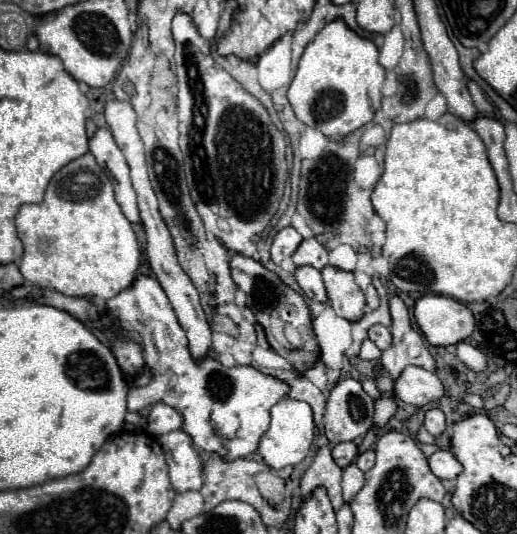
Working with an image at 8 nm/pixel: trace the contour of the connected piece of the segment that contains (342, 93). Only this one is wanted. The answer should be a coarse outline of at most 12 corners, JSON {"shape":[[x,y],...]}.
{"shape":[[343,19],[303,51],[287,91],[329,139],[373,121],[385,69]]}

